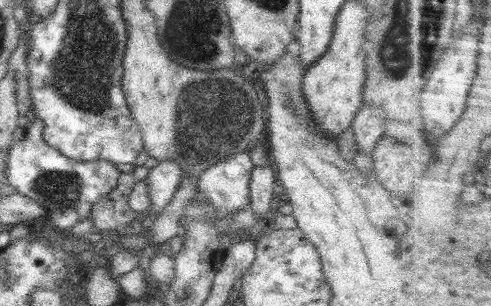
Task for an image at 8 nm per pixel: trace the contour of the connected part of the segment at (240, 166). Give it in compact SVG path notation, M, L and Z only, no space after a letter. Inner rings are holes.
M248 152L229 155L201 171L197 191L208 198L223 216L251 203L250 181L254 163Z

